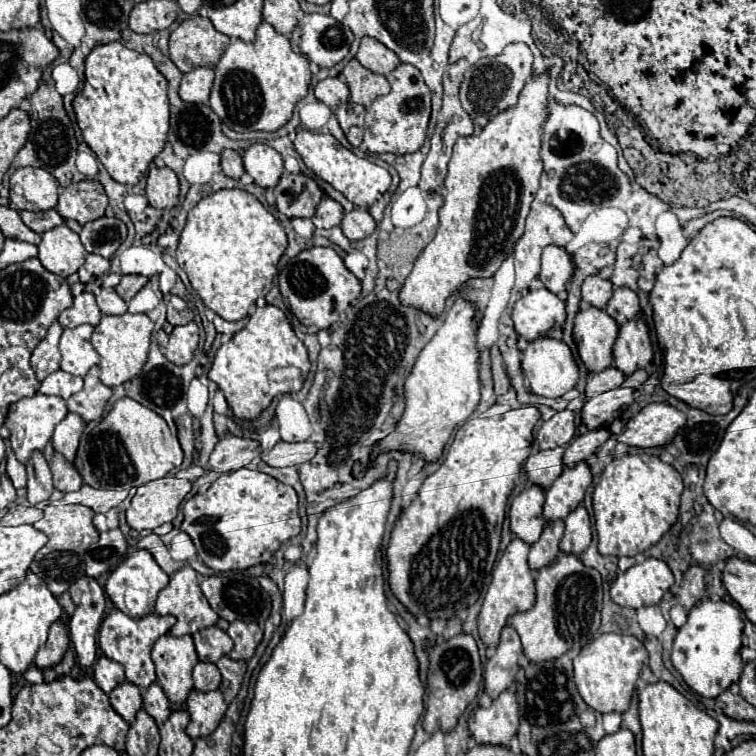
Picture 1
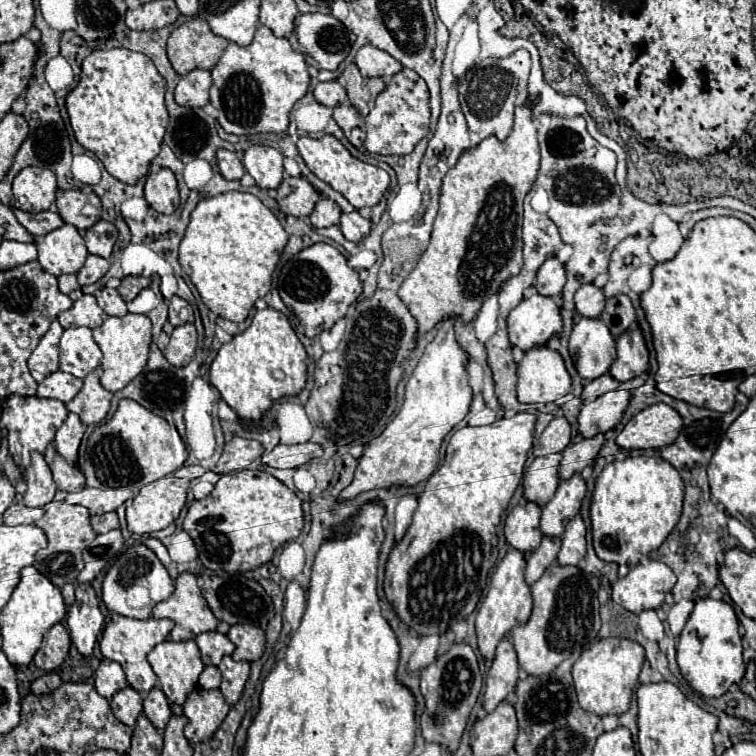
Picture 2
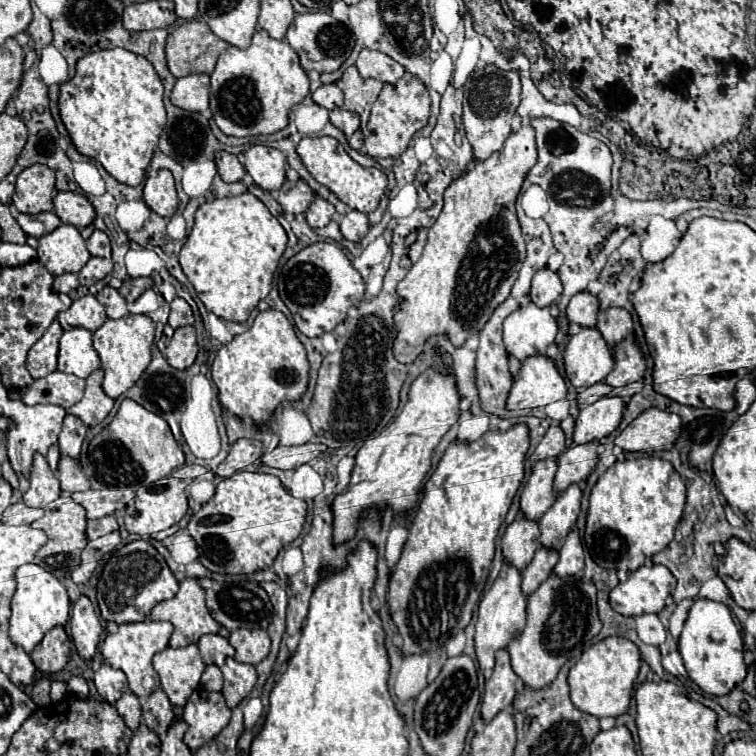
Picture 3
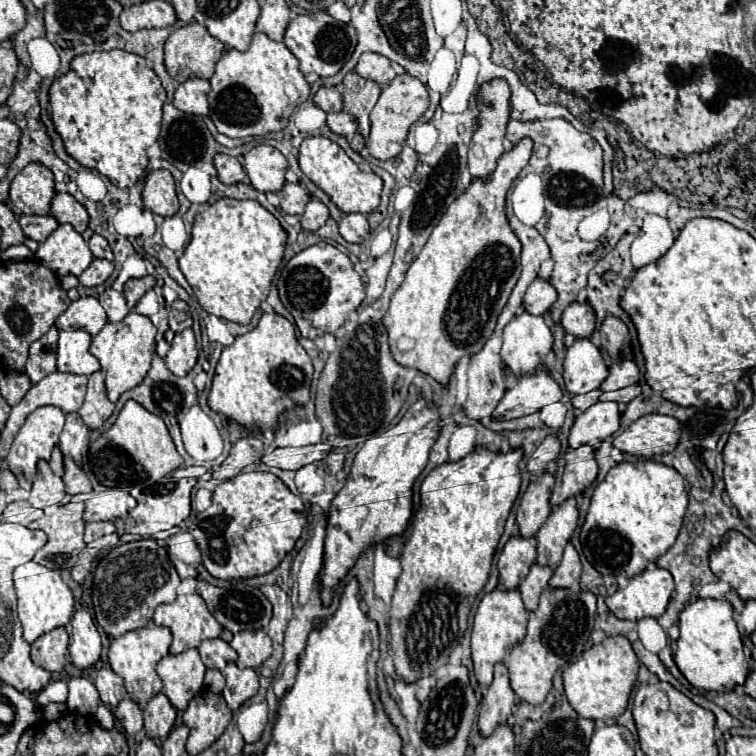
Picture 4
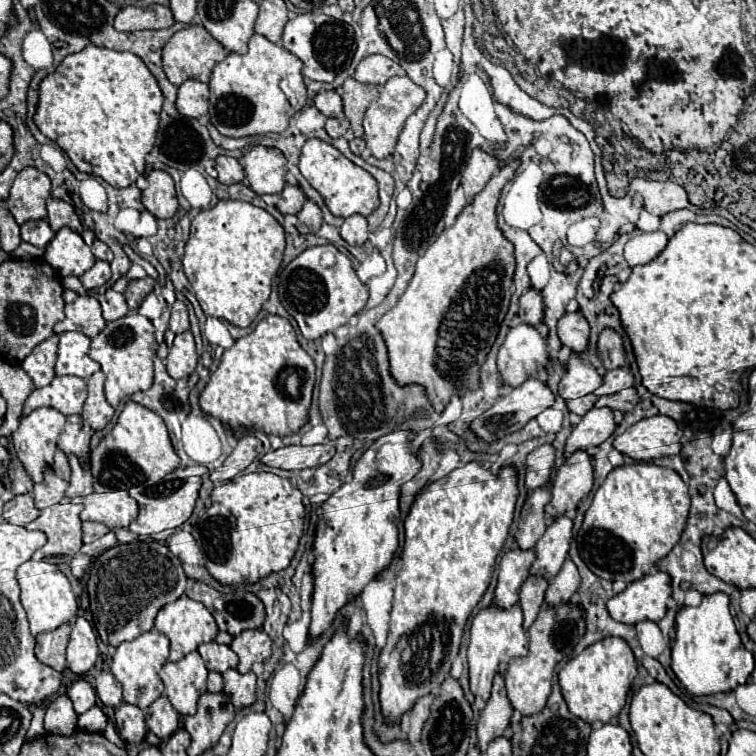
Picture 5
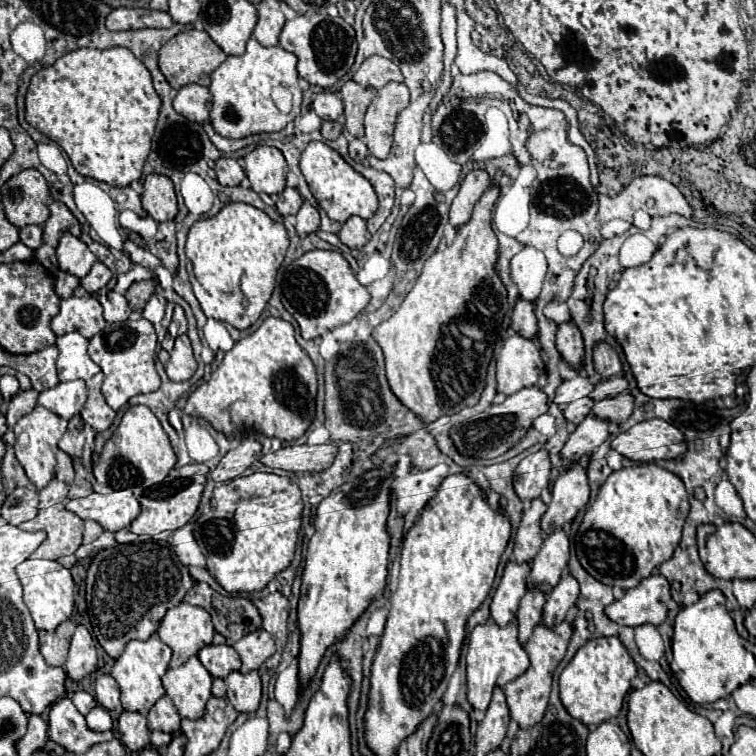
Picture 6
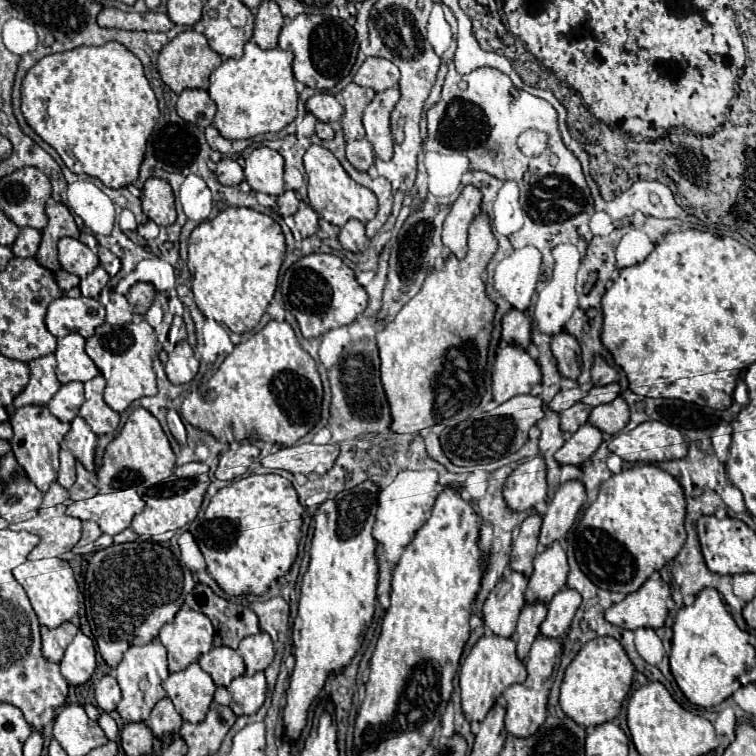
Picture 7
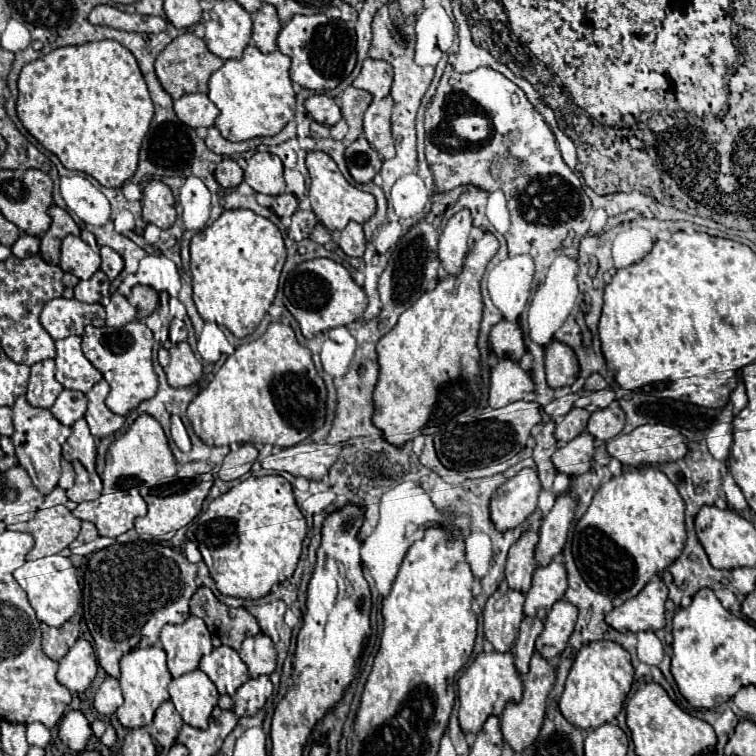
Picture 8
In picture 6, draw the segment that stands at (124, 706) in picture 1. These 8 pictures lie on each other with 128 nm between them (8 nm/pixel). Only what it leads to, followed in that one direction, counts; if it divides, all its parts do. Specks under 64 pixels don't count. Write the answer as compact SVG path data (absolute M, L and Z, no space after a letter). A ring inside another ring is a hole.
M124 710L118 718L118 732L122 744L132 752L144 750L150 744L150 730L146 726L146 718L140 712Z

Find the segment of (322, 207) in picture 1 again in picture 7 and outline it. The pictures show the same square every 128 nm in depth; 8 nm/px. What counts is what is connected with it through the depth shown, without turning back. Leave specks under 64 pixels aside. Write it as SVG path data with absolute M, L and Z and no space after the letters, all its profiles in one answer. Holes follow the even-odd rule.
M306 206L294 214L295 226L291 230L294 238L299 241L318 232L318 214Z

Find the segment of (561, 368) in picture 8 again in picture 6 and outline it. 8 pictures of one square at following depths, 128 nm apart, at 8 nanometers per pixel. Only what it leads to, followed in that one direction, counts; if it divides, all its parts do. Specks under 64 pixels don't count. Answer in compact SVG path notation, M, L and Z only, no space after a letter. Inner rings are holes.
M564 322L558 326L556 348L574 370L578 370L582 366L584 340L582 340L582 332L576 328L574 322Z

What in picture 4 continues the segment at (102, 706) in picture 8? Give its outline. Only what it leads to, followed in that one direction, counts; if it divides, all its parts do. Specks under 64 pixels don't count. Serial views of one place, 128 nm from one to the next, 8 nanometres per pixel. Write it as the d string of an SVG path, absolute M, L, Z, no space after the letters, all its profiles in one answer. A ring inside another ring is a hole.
M104 666L104 668L98 670L98 674L96 674L96 678L94 678L94 686L98 688L100 700L102 700L106 706L110 706L110 708L118 706L118 702L120 702L122 698L126 698L124 682L122 682L122 678L120 678L118 674L112 672L110 666Z

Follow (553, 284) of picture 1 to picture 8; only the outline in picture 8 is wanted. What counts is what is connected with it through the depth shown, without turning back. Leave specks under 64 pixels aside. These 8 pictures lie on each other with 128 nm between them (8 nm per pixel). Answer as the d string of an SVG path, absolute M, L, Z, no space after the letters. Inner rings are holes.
M500 320L490 332L490 348L498 354L498 358L510 356L512 360L520 360L526 352L520 324L510 320Z

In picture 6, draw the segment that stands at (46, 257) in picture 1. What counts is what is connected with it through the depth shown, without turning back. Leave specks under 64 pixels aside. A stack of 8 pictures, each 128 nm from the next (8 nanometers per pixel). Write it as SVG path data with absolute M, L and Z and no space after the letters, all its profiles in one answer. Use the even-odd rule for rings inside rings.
M70 232L62 234L56 248L56 256L60 270L74 274L78 278L84 278L90 272L92 264L96 262L96 256L90 252L90 248Z

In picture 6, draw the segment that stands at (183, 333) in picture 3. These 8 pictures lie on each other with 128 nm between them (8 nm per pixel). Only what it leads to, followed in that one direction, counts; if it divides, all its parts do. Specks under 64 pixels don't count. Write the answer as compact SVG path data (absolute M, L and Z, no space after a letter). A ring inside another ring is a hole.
M182 334L182 336L176 338L174 350L170 352L170 360L166 364L166 374L174 382L184 382L194 372L196 372L196 360L194 360L194 354L192 354L190 338L186 334Z

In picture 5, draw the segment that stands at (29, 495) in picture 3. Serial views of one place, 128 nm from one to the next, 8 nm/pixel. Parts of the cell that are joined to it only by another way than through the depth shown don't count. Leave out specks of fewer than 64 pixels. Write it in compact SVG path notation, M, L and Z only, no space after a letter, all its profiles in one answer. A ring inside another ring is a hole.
M46 468L44 482L34 484L34 490L32 490L34 504L38 508L48 508L52 504L58 504L58 502L62 502L66 488L68 488L68 482L58 478L50 468Z

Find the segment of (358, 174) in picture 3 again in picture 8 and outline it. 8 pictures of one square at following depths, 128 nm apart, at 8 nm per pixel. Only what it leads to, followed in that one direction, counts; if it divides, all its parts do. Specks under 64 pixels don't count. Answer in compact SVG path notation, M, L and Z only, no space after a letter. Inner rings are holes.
M310 152L306 156L306 166L308 166L308 174L310 174L310 190L308 190L308 200L312 206L312 212L320 218L320 222L332 230L332 232L340 232L342 228L346 228L346 224L350 220L364 224L368 222L374 212L376 212L376 200L370 192L364 192L356 186L352 186L342 172L338 170L336 162L326 154L326 152Z

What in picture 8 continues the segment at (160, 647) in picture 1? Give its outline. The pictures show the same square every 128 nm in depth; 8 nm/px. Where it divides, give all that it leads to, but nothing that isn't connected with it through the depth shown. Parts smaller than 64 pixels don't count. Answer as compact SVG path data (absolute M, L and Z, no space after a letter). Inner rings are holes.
M192 670L168 684L170 700L182 720L194 728L206 728L210 712L218 704L218 690L202 670Z

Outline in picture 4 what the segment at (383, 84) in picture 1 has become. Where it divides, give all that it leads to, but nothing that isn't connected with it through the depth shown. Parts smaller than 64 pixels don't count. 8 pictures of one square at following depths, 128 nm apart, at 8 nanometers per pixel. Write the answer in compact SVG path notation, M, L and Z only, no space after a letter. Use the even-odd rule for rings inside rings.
M348 72L344 76L344 110L358 118L358 128L362 134L368 132L368 116L380 96L380 86L372 80L364 80L356 72Z

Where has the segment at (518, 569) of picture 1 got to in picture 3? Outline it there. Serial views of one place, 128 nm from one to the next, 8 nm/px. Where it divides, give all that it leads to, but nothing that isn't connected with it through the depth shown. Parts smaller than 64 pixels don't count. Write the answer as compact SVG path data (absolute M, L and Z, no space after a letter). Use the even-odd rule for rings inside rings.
M506 564L502 574L496 578L496 582L490 586L490 590L484 592L480 606L478 606L478 622L476 622L476 658L480 664L480 670L488 678L494 668L494 652L498 648L506 648L508 642L522 632L526 624L526 596L520 590L520 572L512 564Z

